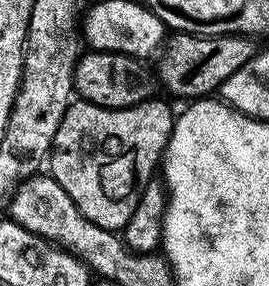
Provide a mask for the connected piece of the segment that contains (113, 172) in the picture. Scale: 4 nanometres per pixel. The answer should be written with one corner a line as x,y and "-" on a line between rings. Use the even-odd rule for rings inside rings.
152,97
136,107
109,109
72,101
57,129
49,152
49,174
69,193
89,221
116,233
133,217
139,199
160,166
163,152
175,127
171,107

